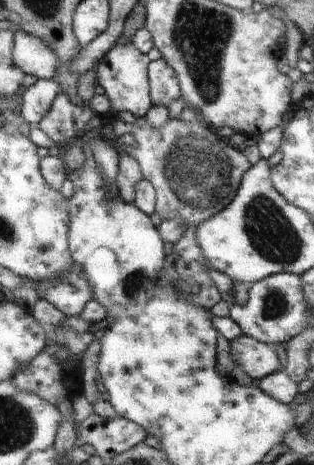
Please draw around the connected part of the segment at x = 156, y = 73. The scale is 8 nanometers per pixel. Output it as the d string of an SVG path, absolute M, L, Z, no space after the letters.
M163 57L154 60L149 70L151 97L155 106L170 107L176 99L183 100L183 90L178 73Z

